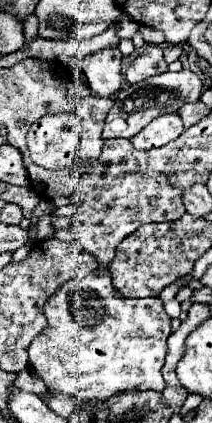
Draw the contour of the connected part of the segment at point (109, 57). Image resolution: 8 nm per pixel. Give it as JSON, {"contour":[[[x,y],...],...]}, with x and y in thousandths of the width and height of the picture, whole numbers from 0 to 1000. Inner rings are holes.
{"contour":[[[491,113],[406,132],[406,151],[387,165],[443,227],[509,232],[566,213],[566,142],[575,128],[557,113]]]}

